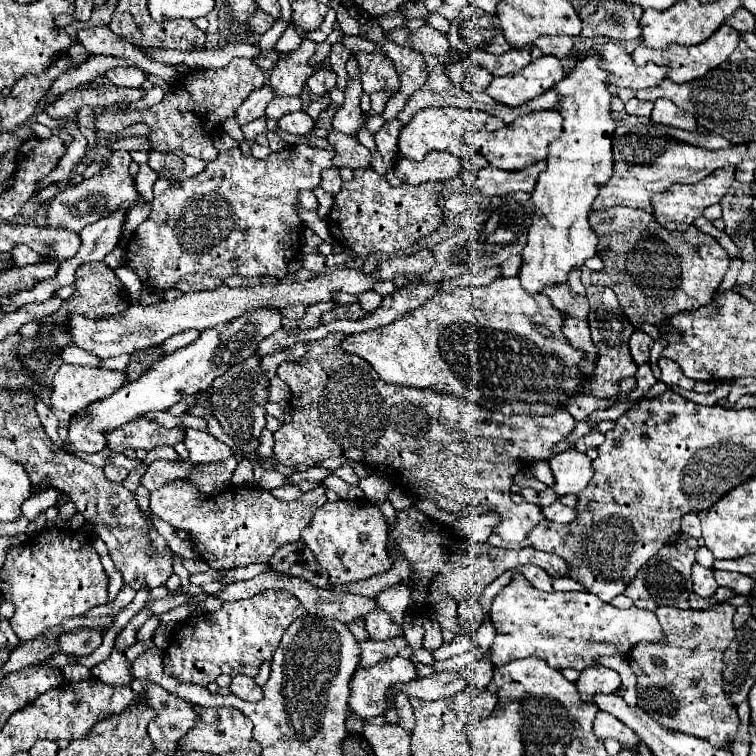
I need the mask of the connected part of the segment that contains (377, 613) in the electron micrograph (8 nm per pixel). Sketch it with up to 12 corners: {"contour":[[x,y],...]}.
{"contour":[[382,608],[366,616],[365,628],[372,640],[388,640],[402,628]]}

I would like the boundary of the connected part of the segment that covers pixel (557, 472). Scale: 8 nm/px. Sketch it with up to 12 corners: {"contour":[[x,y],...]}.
{"contour":[[574,448],[550,460],[558,496],[582,492],[590,458]]}

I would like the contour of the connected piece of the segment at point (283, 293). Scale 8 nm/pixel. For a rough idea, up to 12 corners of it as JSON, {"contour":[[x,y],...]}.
{"contour":[[430,250],[306,282],[218,286],[96,320],[68,314],[72,344],[98,358],[158,346],[250,308],[358,296],[374,280],[422,274]]}

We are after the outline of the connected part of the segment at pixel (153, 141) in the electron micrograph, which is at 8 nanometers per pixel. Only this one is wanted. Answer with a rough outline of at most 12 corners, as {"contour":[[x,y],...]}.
{"contour":[[254,60],[188,70],[148,110],[96,112],[114,134],[142,122],[152,150],[208,162],[213,131],[266,84]]}

